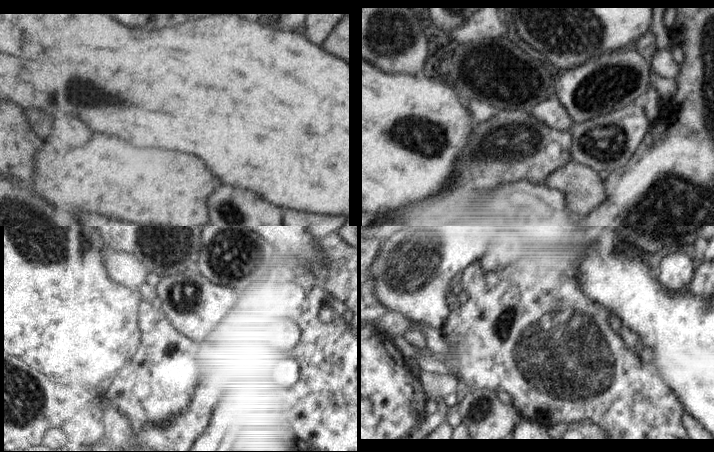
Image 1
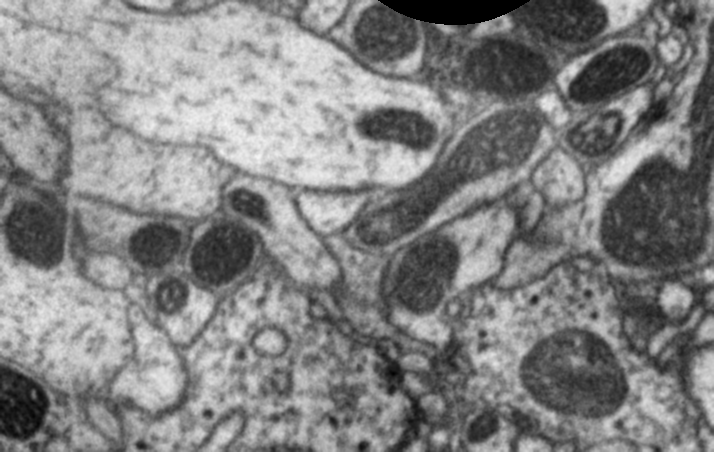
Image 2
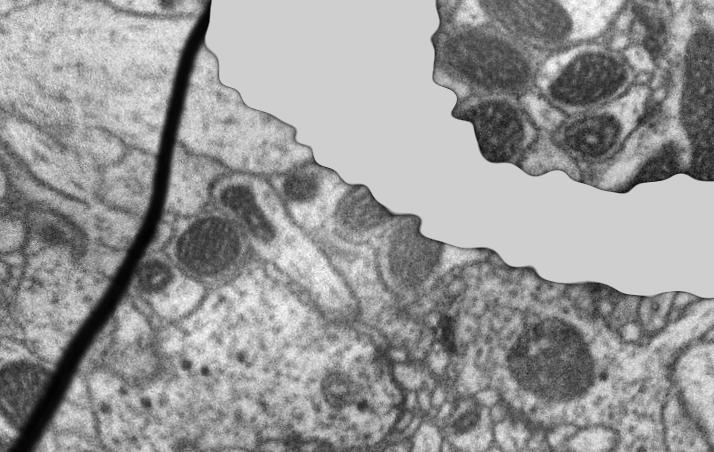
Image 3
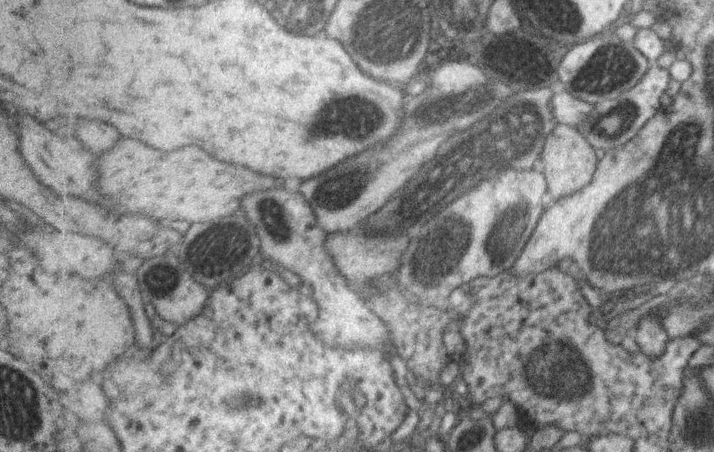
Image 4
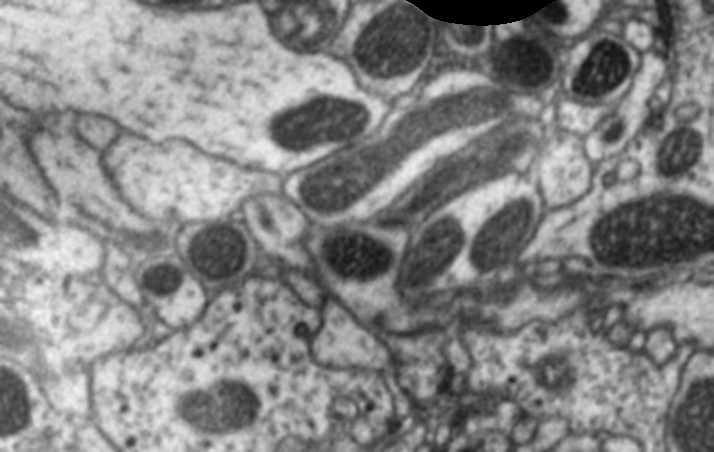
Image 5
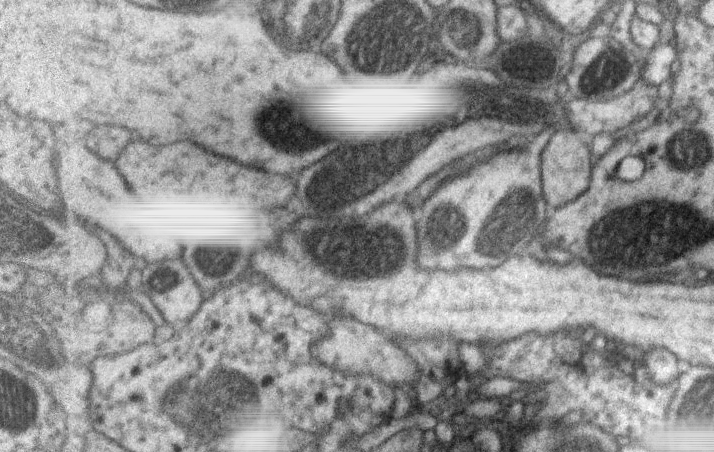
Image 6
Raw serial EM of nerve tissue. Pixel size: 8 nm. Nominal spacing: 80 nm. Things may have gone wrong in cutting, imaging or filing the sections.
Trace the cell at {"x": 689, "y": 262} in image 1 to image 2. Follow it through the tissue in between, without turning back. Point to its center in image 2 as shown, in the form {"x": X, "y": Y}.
{"x": 676, "y": 301}

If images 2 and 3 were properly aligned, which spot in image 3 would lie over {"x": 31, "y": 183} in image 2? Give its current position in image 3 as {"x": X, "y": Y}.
{"x": 48, "y": 194}

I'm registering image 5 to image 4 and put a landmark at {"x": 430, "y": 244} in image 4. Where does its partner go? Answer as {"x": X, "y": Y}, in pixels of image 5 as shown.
{"x": 416, "y": 253}

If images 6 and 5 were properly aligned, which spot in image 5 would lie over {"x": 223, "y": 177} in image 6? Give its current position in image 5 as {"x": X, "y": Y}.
{"x": 216, "y": 172}

